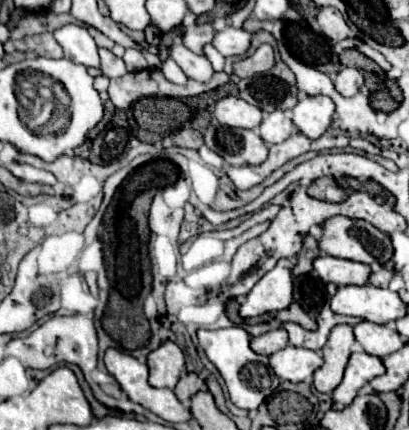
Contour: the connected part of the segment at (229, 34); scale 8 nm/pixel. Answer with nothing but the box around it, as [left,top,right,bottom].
[213,26,251,56]

